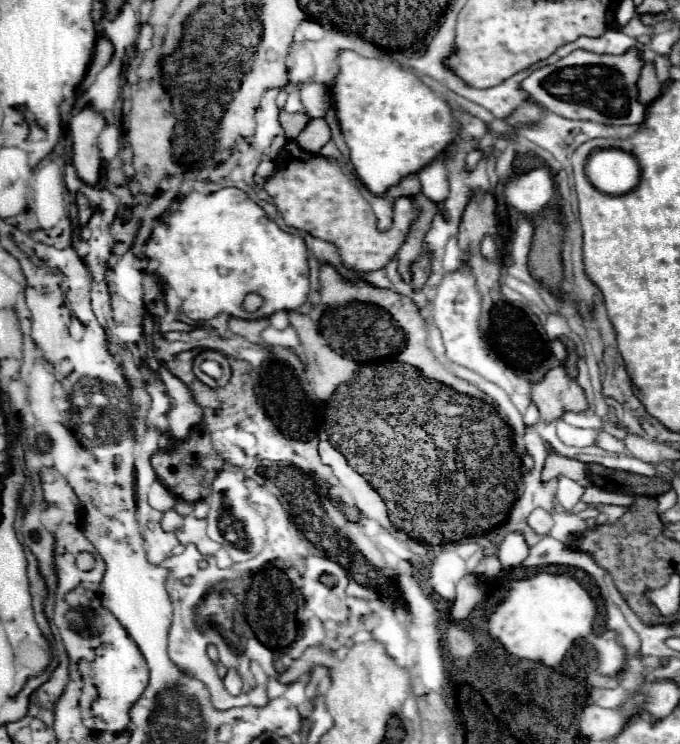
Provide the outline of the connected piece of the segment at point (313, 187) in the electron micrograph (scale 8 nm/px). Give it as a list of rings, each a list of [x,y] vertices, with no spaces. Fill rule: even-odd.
[[[292,140],[286,144],[286,148],[282,148],[276,160],[282,160],[280,168],[274,176],[270,176],[270,180],[266,180],[262,188],[270,194],[288,226],[336,244],[348,268],[368,272],[388,264],[388,260],[404,242],[410,222],[416,218],[410,198],[396,200],[394,226],[388,232],[380,232],[376,228],[376,216],[370,204],[364,200],[364,196],[360,196],[360,190],[350,182],[350,178],[334,160],[312,156],[308,162],[304,162],[298,158],[298,144]]]

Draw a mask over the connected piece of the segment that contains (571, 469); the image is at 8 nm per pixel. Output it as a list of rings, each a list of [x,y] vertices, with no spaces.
[[[550,454],[550,458],[546,460],[546,468],[542,472],[542,480],[550,480],[554,476],[568,476],[576,482],[580,482],[582,486],[588,486],[588,478],[586,478],[586,464],[578,462],[574,458],[560,458],[556,454]]]

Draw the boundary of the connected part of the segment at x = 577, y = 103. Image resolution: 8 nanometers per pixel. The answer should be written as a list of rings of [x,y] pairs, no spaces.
[[[630,48],[620,56],[574,50],[556,64],[534,70],[524,80],[524,90],[532,96],[532,100],[564,118],[590,120],[608,126],[642,124],[648,110],[648,106],[638,100],[638,78],[644,64],[646,62],[638,48]]]

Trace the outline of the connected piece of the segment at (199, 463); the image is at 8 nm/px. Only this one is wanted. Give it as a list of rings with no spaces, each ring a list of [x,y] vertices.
[[[192,436],[190,440],[178,442],[174,446],[174,450],[152,456],[152,466],[154,466],[154,472],[158,474],[158,478],[170,488],[170,492],[174,496],[188,500],[188,502],[198,502],[208,496],[212,480],[224,468],[224,460],[212,448],[212,442],[194,442],[194,436]]]

